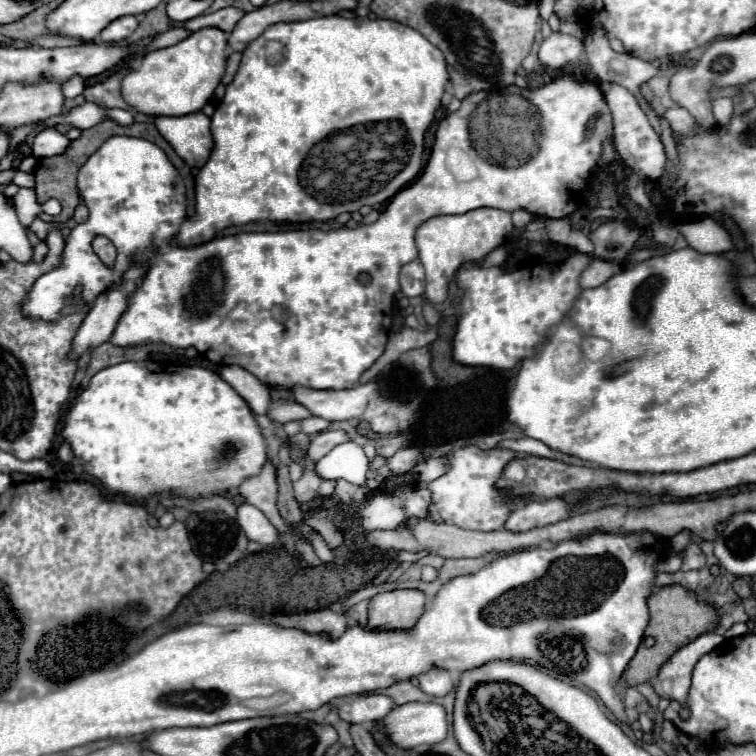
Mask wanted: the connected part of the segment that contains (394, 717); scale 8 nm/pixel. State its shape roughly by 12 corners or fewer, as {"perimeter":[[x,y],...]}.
{"perimeter":[[406,703],[384,717],[402,749],[446,739],[446,709]]}

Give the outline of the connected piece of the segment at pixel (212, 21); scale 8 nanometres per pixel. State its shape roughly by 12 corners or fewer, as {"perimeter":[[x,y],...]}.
{"perimeter":[[226,7],[188,19],[184,27],[198,31],[218,27],[228,35],[244,11]]}

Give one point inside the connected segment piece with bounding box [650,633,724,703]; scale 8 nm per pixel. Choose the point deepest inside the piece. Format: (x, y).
(673, 681)

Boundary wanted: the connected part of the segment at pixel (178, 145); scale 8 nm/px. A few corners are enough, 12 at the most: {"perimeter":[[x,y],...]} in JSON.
{"perimeter":[[204,113],[156,117],[156,127],[190,167],[214,141]]}

